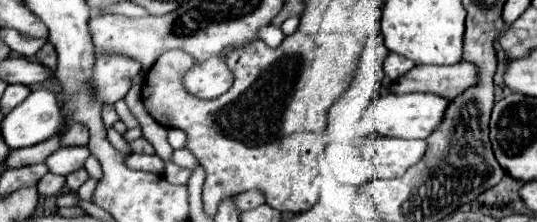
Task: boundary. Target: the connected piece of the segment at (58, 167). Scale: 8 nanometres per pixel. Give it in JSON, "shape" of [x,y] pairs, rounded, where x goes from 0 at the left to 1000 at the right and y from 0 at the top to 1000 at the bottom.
{"shape":[[[112,662],[82,734],[86,734],[89,770],[123,797],[123,788],[138,779],[142,761],[156,752],[156,725],[164,716],[164,698],[168,698],[164,662]]]}

